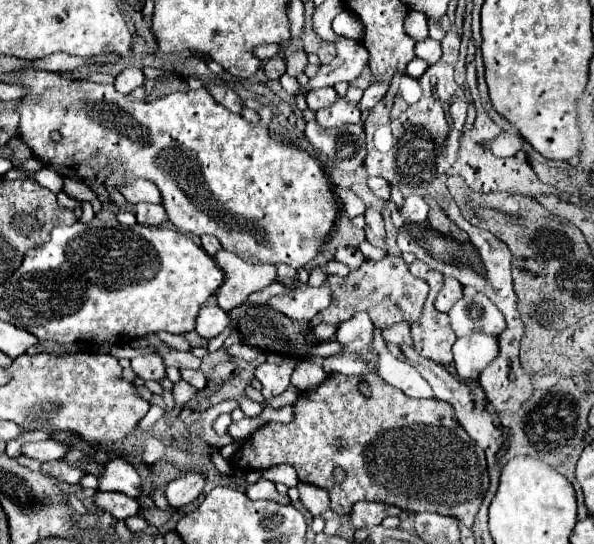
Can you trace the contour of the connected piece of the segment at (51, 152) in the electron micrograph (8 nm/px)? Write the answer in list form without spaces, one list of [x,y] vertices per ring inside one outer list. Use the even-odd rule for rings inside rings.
[[[19,70],[19,76],[29,88],[29,94],[17,106],[21,114],[21,138],[41,162],[51,164],[51,168],[67,178],[85,180],[87,176],[99,174],[113,160],[121,160],[121,166],[105,180],[105,184],[119,186],[123,174],[151,180],[161,192],[163,206],[173,226],[187,234],[213,234],[219,238],[225,250],[221,248],[215,254],[215,262],[225,272],[225,282],[217,290],[217,300],[219,308],[225,312],[241,306],[249,294],[269,286],[277,276],[273,264],[287,264],[299,270],[313,260],[325,244],[327,234],[333,230],[339,206],[329,176],[321,164],[293,144],[271,138],[261,120],[251,124],[239,114],[229,112],[217,104],[205,88],[191,90],[184,78],[170,76],[160,79],[168,79],[174,91],[187,92],[171,92],[151,102],[135,102],[129,96],[117,94],[113,84],[67,80],[59,74],[39,70]],[[53,130],[63,134],[61,142],[51,142],[49,134]]]

